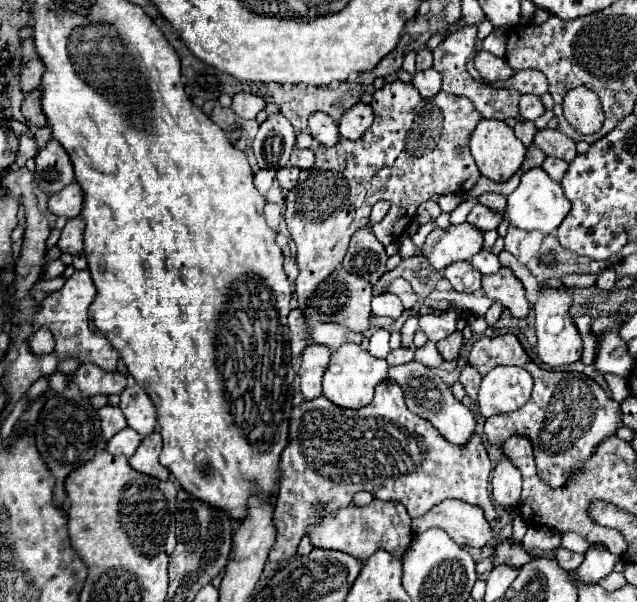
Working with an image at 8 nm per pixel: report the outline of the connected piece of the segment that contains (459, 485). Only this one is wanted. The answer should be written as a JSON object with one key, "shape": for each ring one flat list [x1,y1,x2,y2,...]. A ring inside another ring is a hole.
{"shape":[[384,380,376,388,374,400,368,406,358,410,340,408,330,400,326,400,324,396,302,402,300,406,292,408,288,444,280,458,282,476,280,476,280,488,276,494,276,508,274,508,278,536,270,550,268,560,284,562,292,558,296,554,296,546,300,538,320,518,320,510,332,514,340,508,346,508,352,496,360,490,370,492,378,500,394,500,404,504,412,518,418,518,428,508,432,508,436,504,436,498,448,498,448,496,458,498,462,502,480,506,486,514,486,520,492,524,496,520,496,510,488,494,490,470,492,464,478,434,472,434,472,438,464,446,456,446,448,442,442,434,436,432,436,428,428,420,420,418,418,414,412,414,406,408,402,388,398,388,398,384,394,384,392,380]]}

